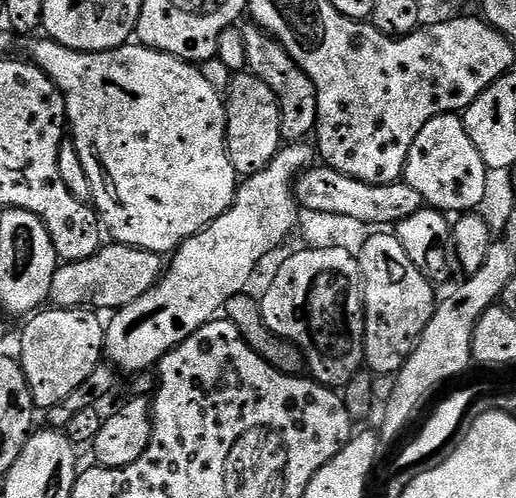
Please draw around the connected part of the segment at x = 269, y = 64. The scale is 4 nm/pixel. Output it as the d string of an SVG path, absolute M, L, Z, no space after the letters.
M248 23L243 26L246 39L247 72L252 73L274 95L280 104L280 140L284 143L304 143L315 134L318 119L318 91L310 75L294 63L294 59L276 42L275 37L264 32L259 25Z

